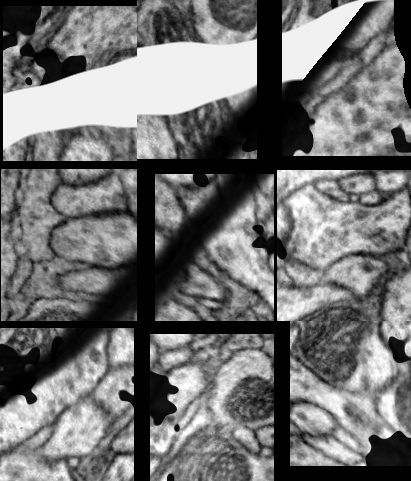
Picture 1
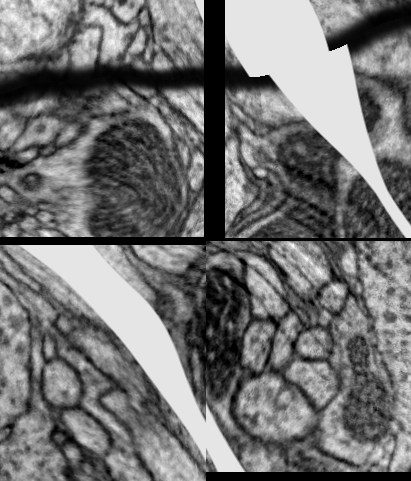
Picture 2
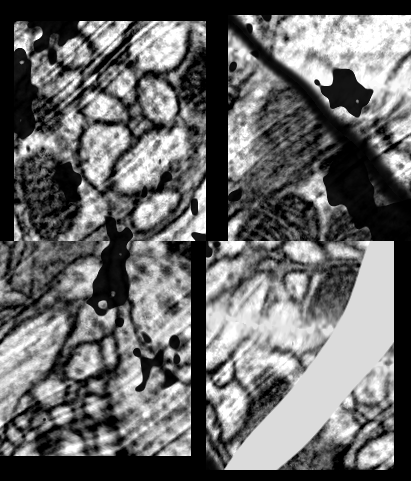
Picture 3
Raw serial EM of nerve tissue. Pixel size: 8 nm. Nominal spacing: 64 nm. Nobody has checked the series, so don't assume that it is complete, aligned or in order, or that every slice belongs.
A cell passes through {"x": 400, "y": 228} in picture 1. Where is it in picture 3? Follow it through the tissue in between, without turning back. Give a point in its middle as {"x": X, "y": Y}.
{"x": 166, "y": 426}

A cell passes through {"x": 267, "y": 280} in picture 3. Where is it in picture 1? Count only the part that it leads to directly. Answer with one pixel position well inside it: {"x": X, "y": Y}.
{"x": 187, "y": 383}

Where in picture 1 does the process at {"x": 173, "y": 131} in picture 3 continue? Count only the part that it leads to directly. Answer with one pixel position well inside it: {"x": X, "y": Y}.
{"x": 95, "y": 243}

